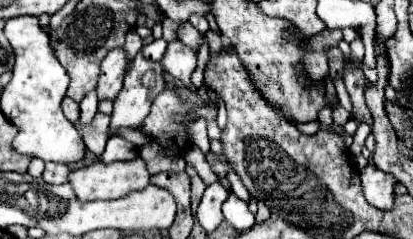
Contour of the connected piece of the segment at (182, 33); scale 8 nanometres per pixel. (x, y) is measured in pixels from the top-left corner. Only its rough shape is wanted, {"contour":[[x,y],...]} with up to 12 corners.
{"contour":[[188,21],[178,27],[186,47],[202,45],[202,33]]}

